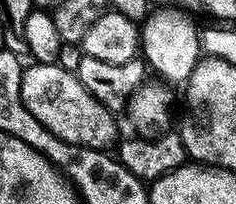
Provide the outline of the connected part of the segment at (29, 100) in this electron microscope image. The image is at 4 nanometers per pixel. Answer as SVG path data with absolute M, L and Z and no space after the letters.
M61 64L26 65L21 72L21 99L27 112L31 112L47 132L59 136L59 140L67 144L108 151L118 141L114 111L95 100L91 92L83 88L76 73L72 69L64 70Z

